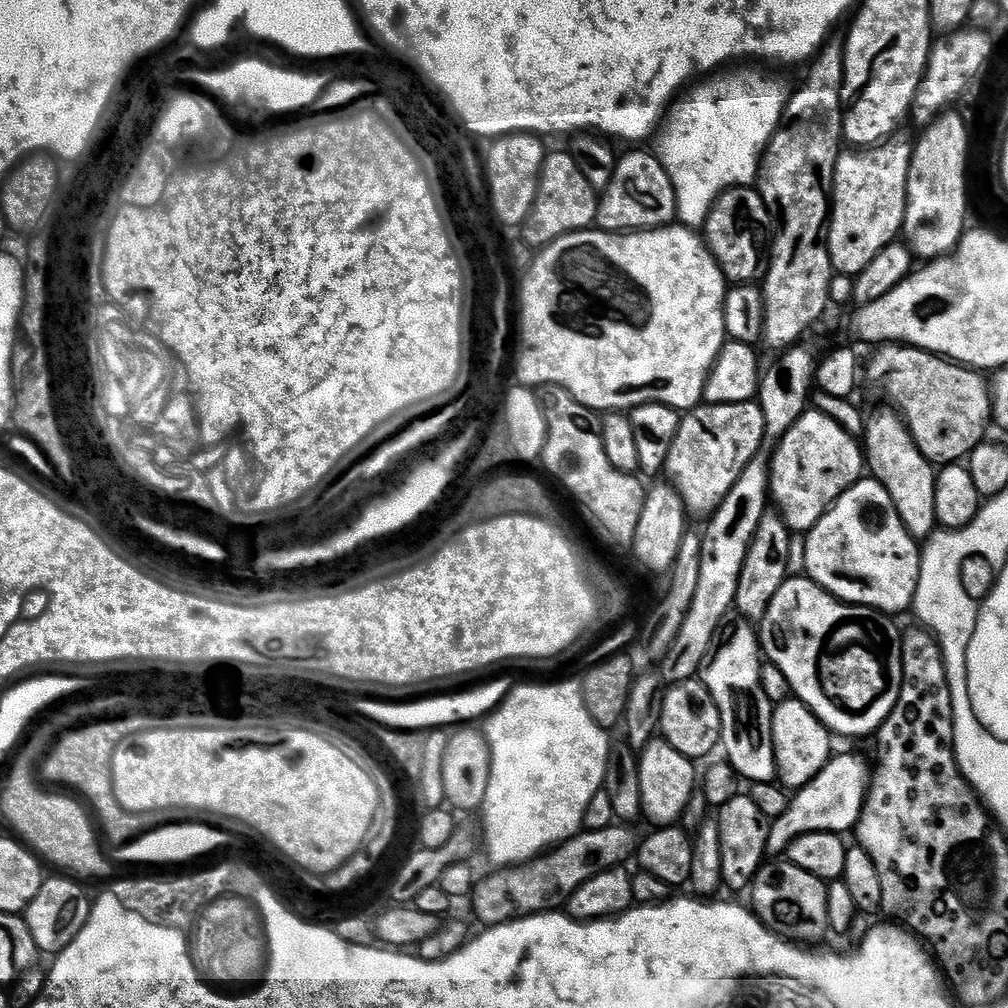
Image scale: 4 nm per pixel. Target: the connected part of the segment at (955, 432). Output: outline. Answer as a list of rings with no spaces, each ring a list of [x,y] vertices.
[[[885,342],[875,349],[872,361],[866,364],[866,380],[869,380],[895,409],[905,428],[914,438],[914,442],[929,462],[934,466],[954,464],[963,461],[982,442],[985,435],[984,423],[989,423],[992,415],[992,403],[988,398],[988,384],[979,371],[965,368],[954,360],[946,360],[943,356],[935,356],[921,348],[913,348],[911,344]]]

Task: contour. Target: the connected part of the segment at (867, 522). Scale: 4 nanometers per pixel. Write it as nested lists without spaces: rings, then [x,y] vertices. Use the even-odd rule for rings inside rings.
[[[861,478],[852,488],[833,502],[828,513],[806,533],[804,572],[815,584],[821,584],[831,596],[845,604],[861,604],[867,608],[877,608],[885,614],[897,614],[913,607],[916,587],[920,577],[921,545],[902,526],[890,494],[871,478]]]

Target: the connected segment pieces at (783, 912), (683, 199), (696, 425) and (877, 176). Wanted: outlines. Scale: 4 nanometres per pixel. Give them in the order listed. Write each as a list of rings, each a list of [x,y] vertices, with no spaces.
[[[772,858],[760,865],[758,874],[752,880],[750,904],[756,915],[769,926],[779,926],[781,929],[816,928],[828,922],[827,893],[828,884],[814,874],[806,874],[802,866],[794,866],[786,858]]]
[[[716,74],[700,82],[705,84],[697,83],[693,92],[685,91],[669,107],[658,132],[660,141],[654,147],[655,156],[662,162],[666,174],[670,174],[670,182],[674,186],[676,220],[683,227],[693,230],[703,229],[712,204],[727,188],[755,185],[760,171],[760,157],[784,117],[786,92],[774,81],[763,80],[760,76],[720,75],[724,74]]]
[[[755,399],[733,404],[701,403],[680,417],[678,438],[670,448],[667,473],[684,499],[685,509],[711,513],[738,482],[742,470],[765,447],[764,415]]]
[[[896,138],[881,142],[863,150],[845,151],[836,159],[836,169],[832,175],[830,193],[830,219],[826,229],[828,253],[832,267],[842,275],[857,277],[885,246],[893,243],[901,235],[904,215],[908,205],[908,171],[912,161],[913,145],[899,144]]]

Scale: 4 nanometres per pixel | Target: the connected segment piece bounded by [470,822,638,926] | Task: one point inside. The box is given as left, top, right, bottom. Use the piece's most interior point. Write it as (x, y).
(545, 883)

